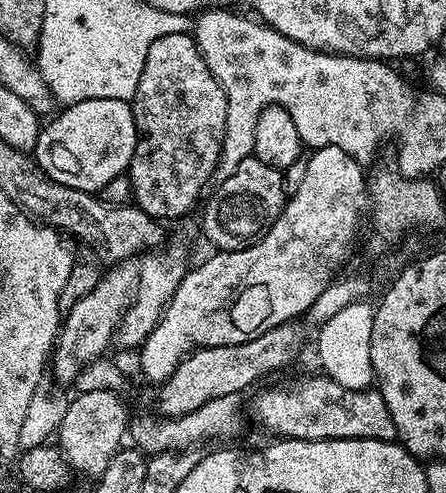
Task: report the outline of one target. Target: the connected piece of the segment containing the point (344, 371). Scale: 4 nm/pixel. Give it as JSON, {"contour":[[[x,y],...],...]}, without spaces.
{"contour":[[[356,301],[345,305],[341,313],[329,317],[318,328],[319,331],[319,363],[322,374],[328,379],[337,381],[337,385],[345,385],[345,389],[368,390],[376,382],[371,356],[373,341],[373,317],[375,307],[372,304]]]}

